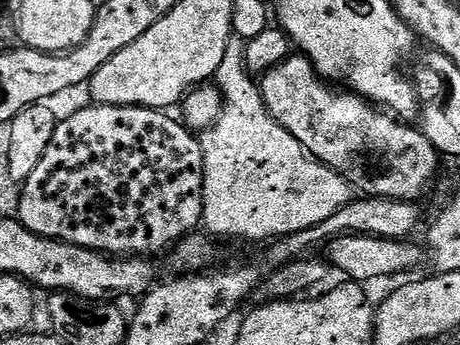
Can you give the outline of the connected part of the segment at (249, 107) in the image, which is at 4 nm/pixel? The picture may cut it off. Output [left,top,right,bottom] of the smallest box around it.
[199,37,353,242]

